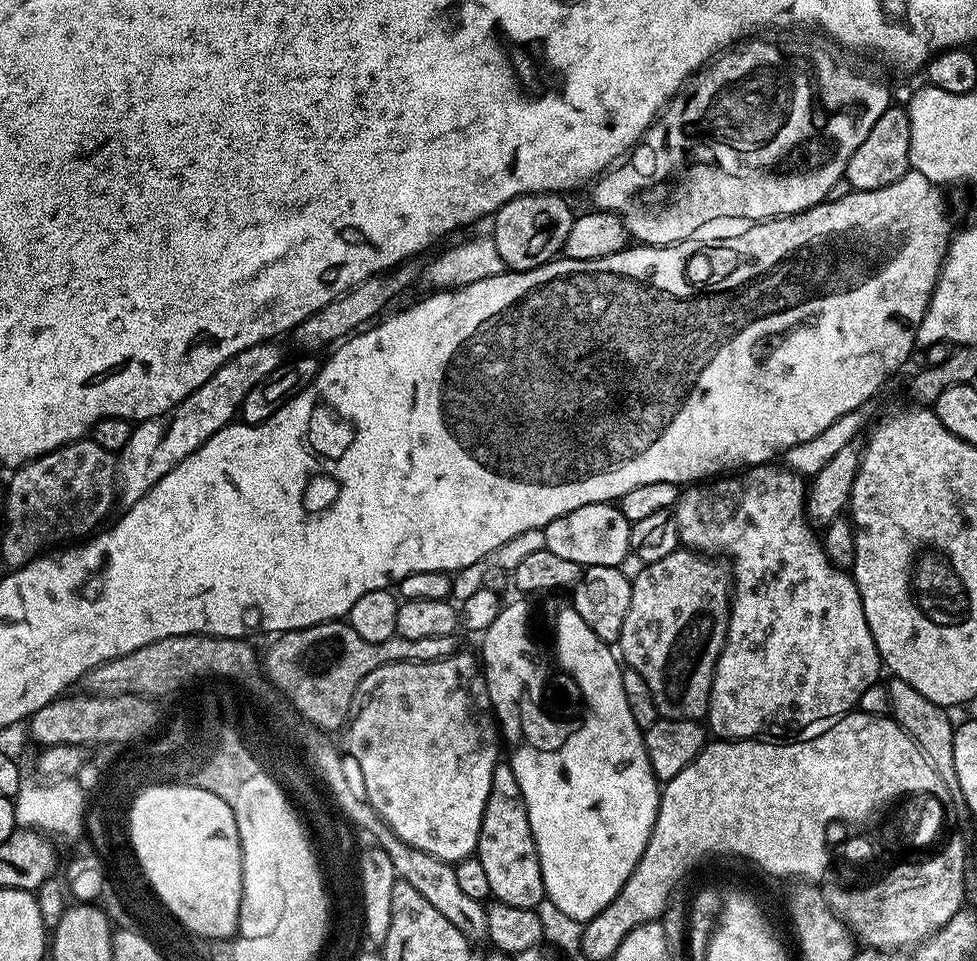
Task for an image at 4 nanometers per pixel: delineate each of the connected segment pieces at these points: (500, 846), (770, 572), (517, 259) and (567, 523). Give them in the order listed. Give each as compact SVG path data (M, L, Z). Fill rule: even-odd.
M501 762L494 766L494 778L490 778L490 798L486 798L482 830L478 834L474 855L482 862L492 896L499 903L535 909L541 907L540 903L545 903L542 866L538 862L538 850L530 830L526 802L522 798L522 786L518 786L518 778L514 778L511 763Z
M776 462L755 464L754 467L737 471L735 474L724 474L719 478L712 478L707 482L696 482L685 487L681 491L680 497L676 499L674 511L678 522L680 543L683 547L691 548L693 552L711 554L716 558L729 556L732 559L732 564L730 563L732 609L728 615L728 639L724 641L724 649L718 658L718 666L714 670L714 682L710 690L710 702L706 717L706 724L711 735L713 732L713 737L721 740L747 740L760 738L765 734L772 738L788 738L793 734L803 733L800 731L810 727L811 724L821 723L820 725L823 725L825 722L847 716L849 712L853 711L859 705L862 693L871 684L875 684L881 679L882 661L874 638L870 634L870 626L866 622L866 614L862 610L862 598L858 594L855 580L845 569L833 564L831 558L826 554L817 529L808 519L805 477L800 476L797 472L791 472L789 468Z
M535 192L506 202L494 213L490 235L505 269L525 272L549 264L563 253L574 219L574 211L564 200L563 195L554 192Z
M589 502L586 506L565 510L561 516L554 518L554 522L544 527L544 547L550 550L550 554L559 554L570 562L578 562L584 568L619 568L625 563L624 559L629 559L631 533L628 520L615 503Z

